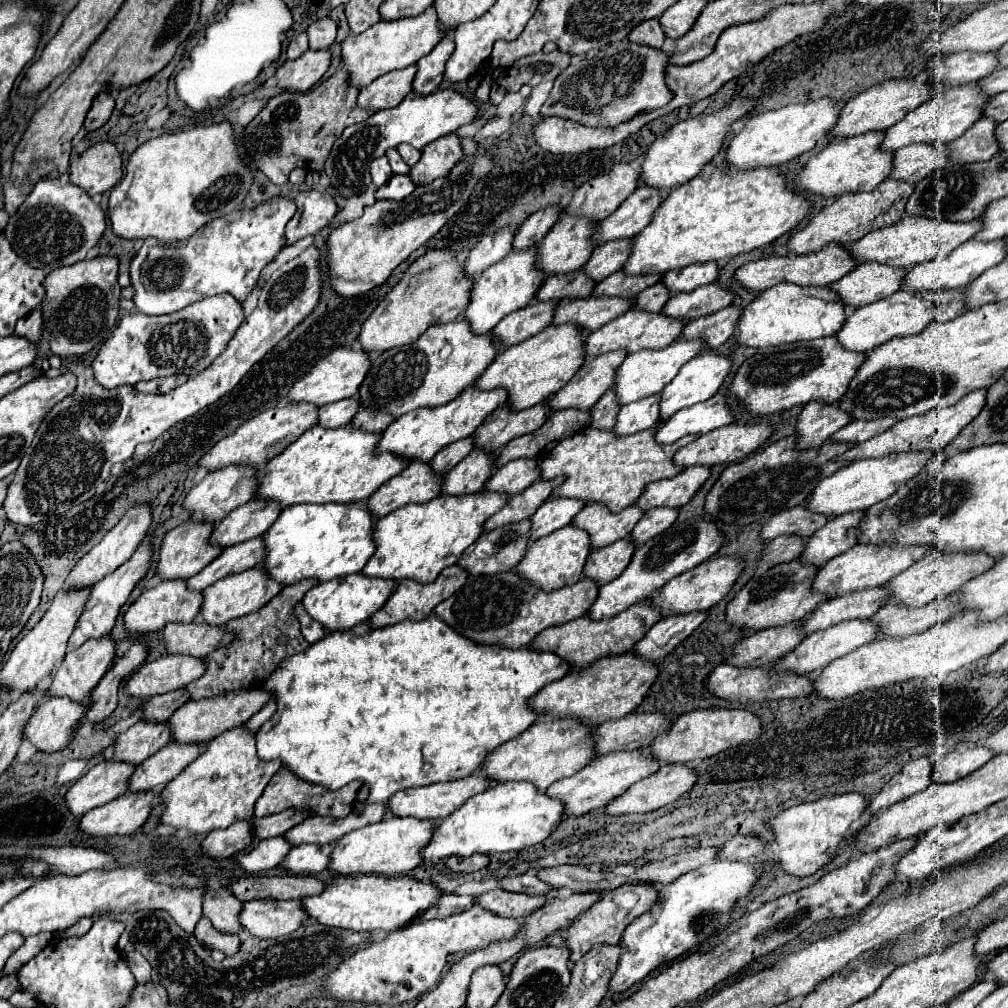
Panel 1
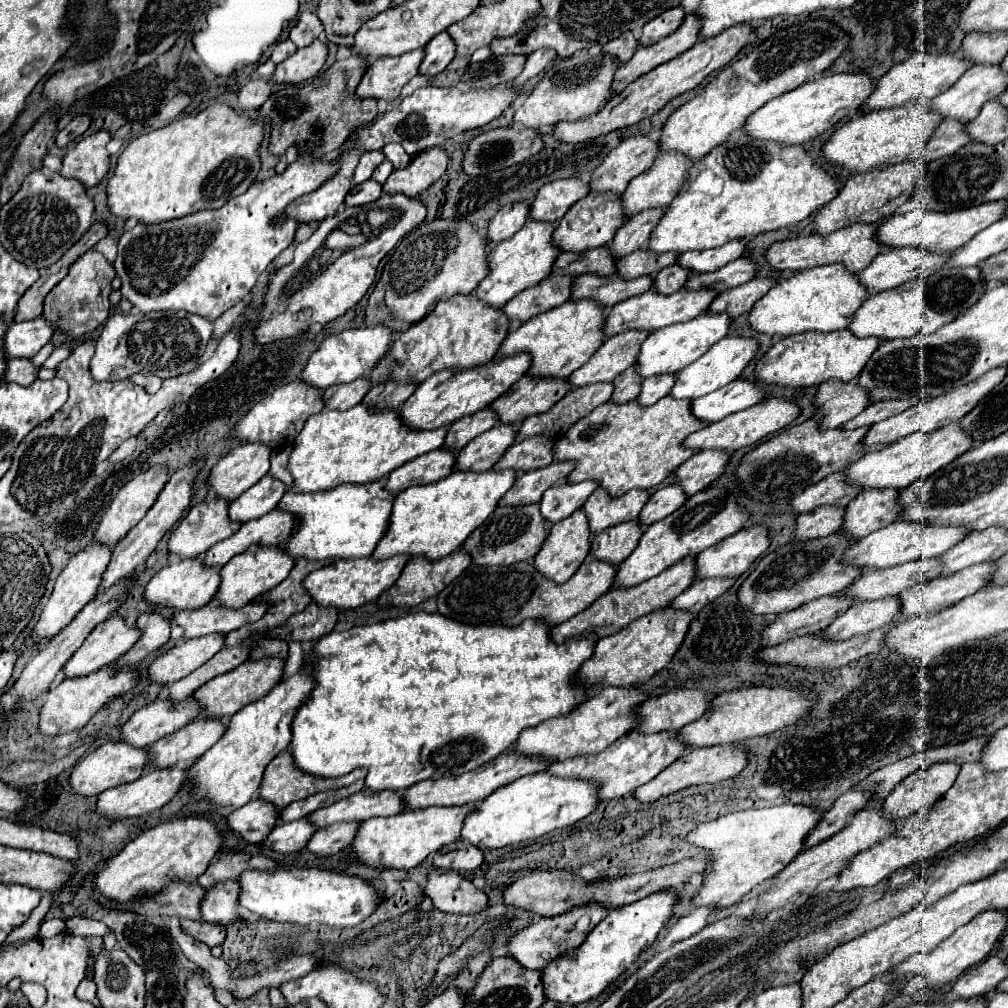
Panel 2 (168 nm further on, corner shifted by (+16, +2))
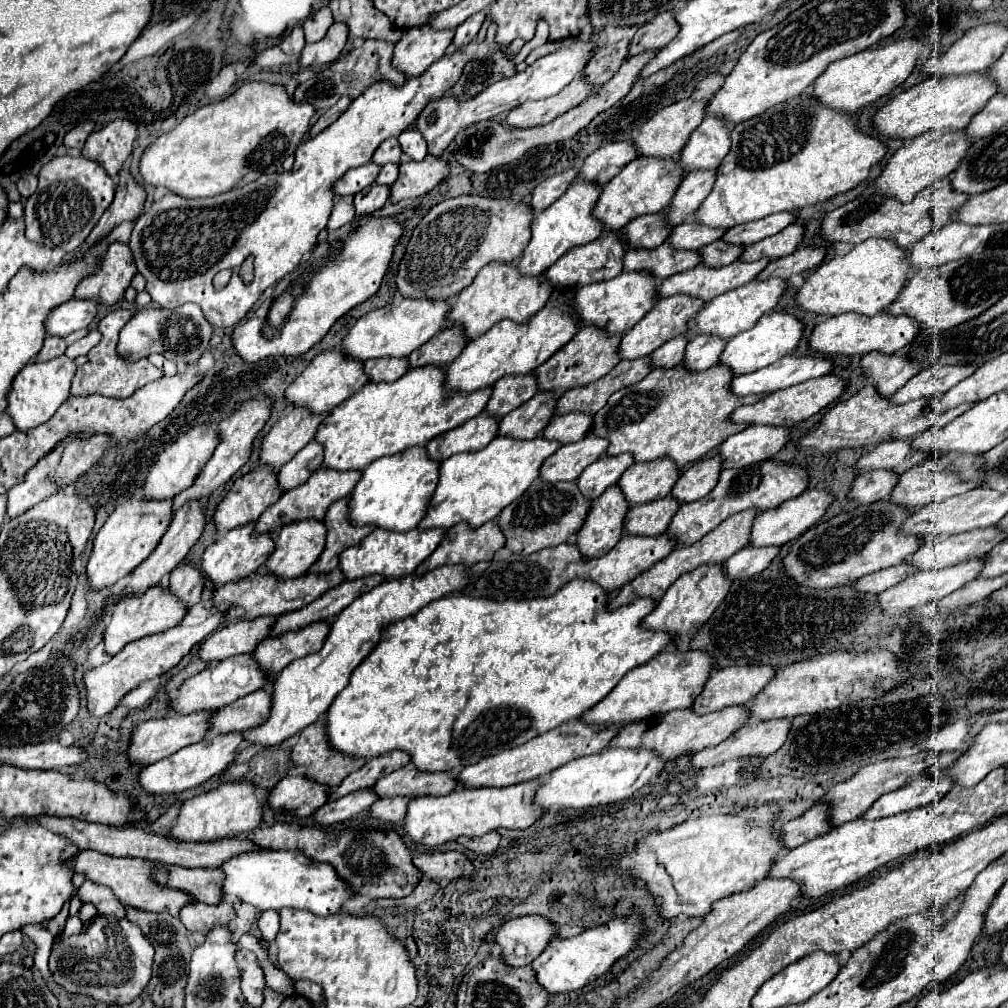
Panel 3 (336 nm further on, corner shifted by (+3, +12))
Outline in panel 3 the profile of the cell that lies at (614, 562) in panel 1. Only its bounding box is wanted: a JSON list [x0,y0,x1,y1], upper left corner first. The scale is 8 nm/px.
[625,496,681,536]

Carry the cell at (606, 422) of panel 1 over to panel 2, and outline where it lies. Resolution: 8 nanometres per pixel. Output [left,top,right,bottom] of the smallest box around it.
[608,368,642,404]

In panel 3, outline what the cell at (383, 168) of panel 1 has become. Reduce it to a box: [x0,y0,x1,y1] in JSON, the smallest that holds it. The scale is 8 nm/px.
[373,138,403,166]

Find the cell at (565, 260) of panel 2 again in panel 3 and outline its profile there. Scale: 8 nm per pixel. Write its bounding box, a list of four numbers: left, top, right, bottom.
[623,214,673,248]

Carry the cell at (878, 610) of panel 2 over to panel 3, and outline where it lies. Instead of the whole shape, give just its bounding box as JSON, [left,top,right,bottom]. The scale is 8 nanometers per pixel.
[879,558,983,614]

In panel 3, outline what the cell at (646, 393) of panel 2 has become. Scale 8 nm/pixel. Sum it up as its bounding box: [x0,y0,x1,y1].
[683,334,727,372]

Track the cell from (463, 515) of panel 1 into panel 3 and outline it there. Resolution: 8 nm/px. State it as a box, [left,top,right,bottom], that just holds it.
[419,436,561,528]

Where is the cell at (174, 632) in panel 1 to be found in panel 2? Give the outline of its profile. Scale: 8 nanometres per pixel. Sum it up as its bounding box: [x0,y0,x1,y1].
[172,604,250,638]

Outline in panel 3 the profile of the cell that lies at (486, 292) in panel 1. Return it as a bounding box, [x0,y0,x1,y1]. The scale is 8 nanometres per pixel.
[517,180,605,276]

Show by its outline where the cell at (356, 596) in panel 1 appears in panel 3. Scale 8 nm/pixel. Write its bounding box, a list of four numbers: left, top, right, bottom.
[341,528,447,580]

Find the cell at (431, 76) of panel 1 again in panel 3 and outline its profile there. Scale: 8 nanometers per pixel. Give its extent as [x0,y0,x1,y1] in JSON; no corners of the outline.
[453,12,487,48]

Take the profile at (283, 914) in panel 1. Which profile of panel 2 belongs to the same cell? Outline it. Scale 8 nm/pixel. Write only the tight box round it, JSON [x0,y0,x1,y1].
[202,882,240,926]

